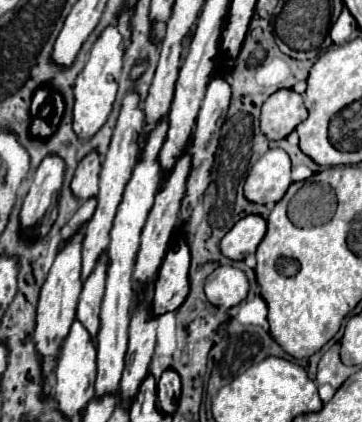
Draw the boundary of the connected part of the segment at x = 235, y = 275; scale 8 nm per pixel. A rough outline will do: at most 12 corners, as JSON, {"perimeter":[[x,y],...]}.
{"perimeter":[[219,266],[207,276],[207,300],[223,310],[249,292],[245,272]]}

